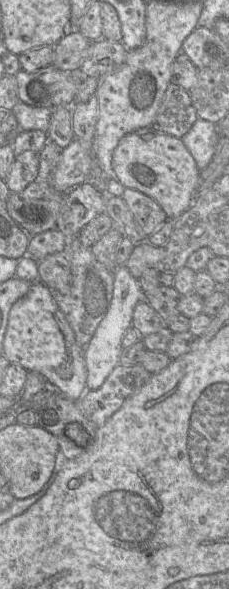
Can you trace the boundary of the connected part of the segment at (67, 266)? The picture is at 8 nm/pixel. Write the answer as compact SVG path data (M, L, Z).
M64 253L51 254L38 261L39 281L55 293L69 292L71 263Z

